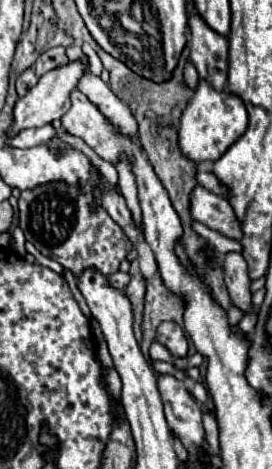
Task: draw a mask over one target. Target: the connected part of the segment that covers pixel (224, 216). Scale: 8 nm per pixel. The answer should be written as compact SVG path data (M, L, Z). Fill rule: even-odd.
M197 185L191 193L191 217L199 223L205 223L211 229L217 229L229 239L241 239L239 223L233 215L231 205L227 199L207 191L205 187Z

